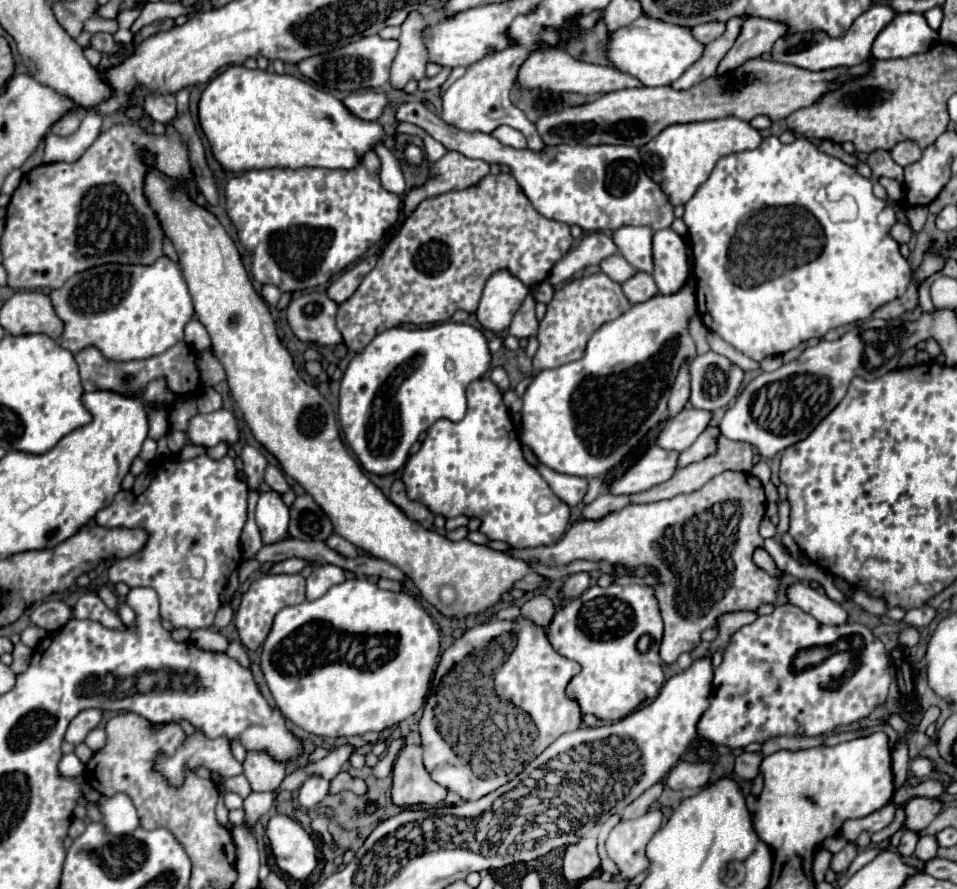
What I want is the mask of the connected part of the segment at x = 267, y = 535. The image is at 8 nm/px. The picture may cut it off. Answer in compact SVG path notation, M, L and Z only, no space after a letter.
M260 492L256 504L256 524L260 528L264 544L272 544L286 538L288 506L282 502L282 496L278 492Z

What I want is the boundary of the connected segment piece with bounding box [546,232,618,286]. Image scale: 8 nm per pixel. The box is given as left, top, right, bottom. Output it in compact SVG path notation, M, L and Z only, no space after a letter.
M590 232L584 234L582 240L568 250L564 258L560 258L554 268L550 270L546 282L552 286L558 286L562 282L568 282L576 272L600 264L604 258L616 254L618 248L612 244L612 238L604 232Z

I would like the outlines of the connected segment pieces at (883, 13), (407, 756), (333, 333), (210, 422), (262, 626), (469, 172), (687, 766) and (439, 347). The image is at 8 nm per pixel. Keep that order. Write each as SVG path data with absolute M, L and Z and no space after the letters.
M872 4L864 14L860 14L850 30L838 38L828 36L822 30L814 30L814 32L798 32L792 36L782 36L774 42L772 46L772 60L782 62L782 64L792 64L804 70L812 70L812 72L820 72L820 70L830 70L830 68L842 68L842 66L858 66L862 62L866 62L870 58L870 48L874 38L878 36L878 32L896 16L896 12L890 6L882 6L882 4Z
M404 746L394 762L392 802L396 806L428 804L438 806L446 798L446 790L436 784L422 764L420 746Z
M302 292L288 306L288 324L296 338L320 346L336 346L342 336L336 328L338 304L326 292Z
M222 408L210 414L196 414L188 422L188 438L192 444L210 448L216 446L218 442L232 444L240 438L240 434L234 414Z
M268 574L268 576L258 576L250 584L248 592L244 594L240 610L236 612L236 618L234 618L242 644L248 650L258 650L264 644L264 640L270 634L270 630L272 630L274 616L282 608L292 606L292 604L302 604L304 600L306 600L306 582L304 582L302 574Z
M448 152L442 160L436 162L436 166L432 168L432 176L428 176L424 186L414 188L406 196L404 202L406 214L410 214L416 208L416 204L420 204L420 200L476 186L484 176L488 176L488 172L490 172L488 162L466 158L460 152Z
M680 760L670 772L670 788L672 790L698 790L710 780L712 764L702 762L684 762Z
M442 322L426 330L390 328L378 334L362 352L350 362L340 382L340 406L338 418L348 446L358 456L360 464L378 476L394 474L408 460L410 446L418 436L428 430L436 420L446 418L460 422L466 414L466 388L470 382L480 380L490 370L492 354L488 350L486 336L464 322Z

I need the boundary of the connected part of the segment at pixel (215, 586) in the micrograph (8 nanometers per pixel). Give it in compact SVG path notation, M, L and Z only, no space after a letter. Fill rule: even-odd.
M196 456L192 460L174 460L174 458L166 458L166 460L158 460L154 466L154 476L150 480L150 486L140 494L140 498L134 498L132 492L124 492L120 490L112 504L102 508L98 514L96 514L96 524L104 526L104 528L142 528L148 532L148 542L144 544L142 552L136 552L134 556L136 558L114 558L112 564L108 566L108 578L112 584L118 584L118 582L124 582L128 584L130 588L138 588L138 586L148 586L152 590L156 590L158 594L158 600L160 600L160 616L168 622L172 622L174 628L188 628L188 630L198 630L198 628L212 628L212 622L214 622L214 616L220 608L220 592L224 590L228 578L232 576L232 572L240 566L242 562L242 548L240 548L240 534L242 534L242 528L246 524L246 518L248 518L248 486L240 480L236 480L236 466L234 466L234 460L230 456L222 458L222 460L212 460L208 456ZM188 558L200 558L204 560L204 570L202 570L202 576L200 578L192 578L190 574L190 568L188 568Z

